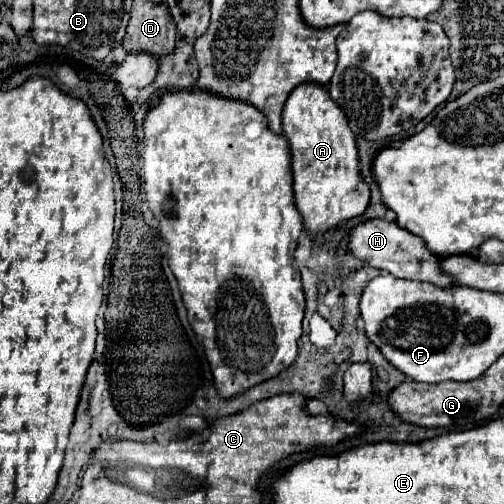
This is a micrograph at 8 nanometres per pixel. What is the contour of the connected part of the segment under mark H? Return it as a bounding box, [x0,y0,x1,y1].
[348,218,450,286]

